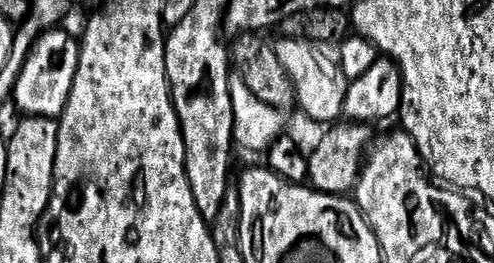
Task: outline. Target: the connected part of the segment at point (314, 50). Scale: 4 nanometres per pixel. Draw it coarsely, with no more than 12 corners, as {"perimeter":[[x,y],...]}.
{"perimeter":[[282,38],[274,51],[296,106],[342,118],[351,83],[332,42]]}

